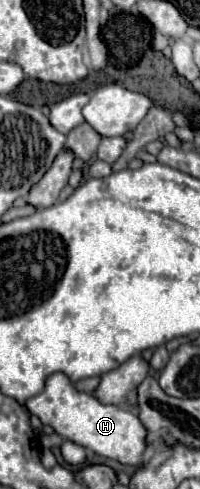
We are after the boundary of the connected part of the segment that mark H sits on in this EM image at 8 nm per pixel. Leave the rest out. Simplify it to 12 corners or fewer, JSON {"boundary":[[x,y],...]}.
{"boundary":[[62,373],[26,407],[64,441],[142,463],[138,415],[78,391]]}

